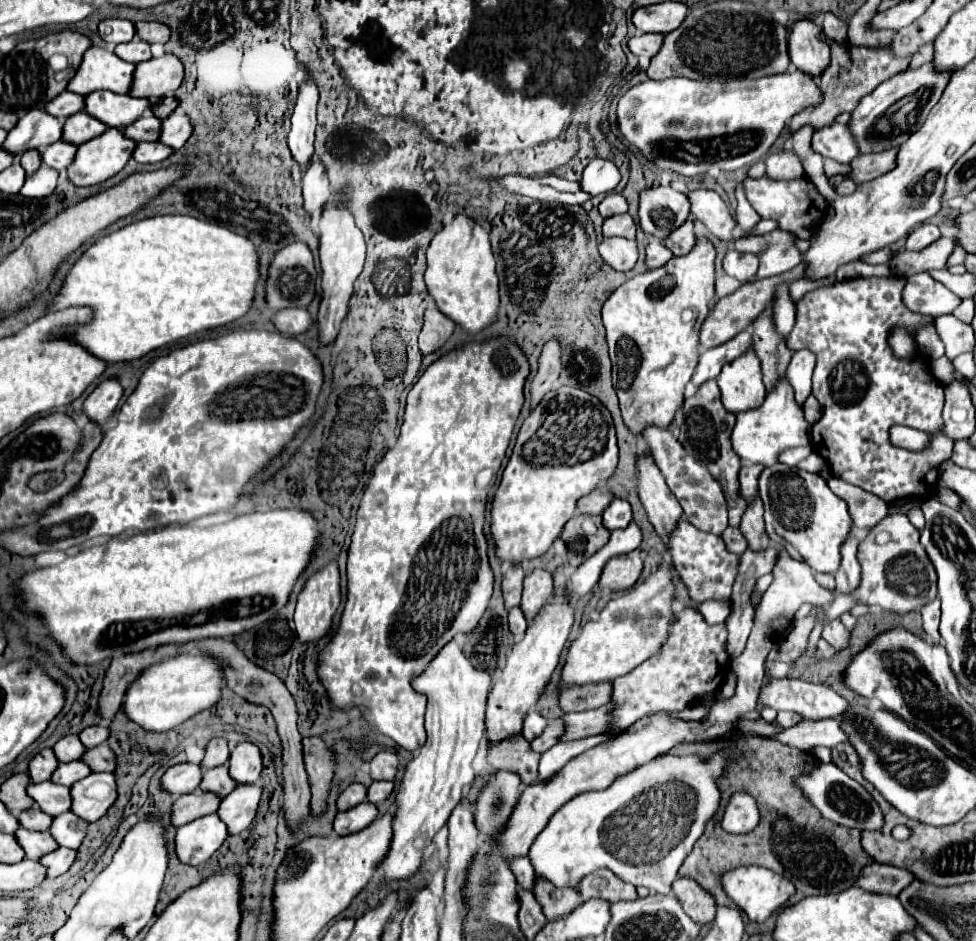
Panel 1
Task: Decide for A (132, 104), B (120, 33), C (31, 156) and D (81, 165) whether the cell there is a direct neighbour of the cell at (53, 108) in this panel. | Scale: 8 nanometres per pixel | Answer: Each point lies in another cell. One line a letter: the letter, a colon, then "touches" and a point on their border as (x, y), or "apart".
A: touches (83, 102)
B: apart
C: apart
D: apart

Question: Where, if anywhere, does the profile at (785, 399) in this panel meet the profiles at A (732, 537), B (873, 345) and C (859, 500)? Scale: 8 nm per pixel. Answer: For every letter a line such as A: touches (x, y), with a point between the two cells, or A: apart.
A: apart
B: touches (809, 435)
C: apart

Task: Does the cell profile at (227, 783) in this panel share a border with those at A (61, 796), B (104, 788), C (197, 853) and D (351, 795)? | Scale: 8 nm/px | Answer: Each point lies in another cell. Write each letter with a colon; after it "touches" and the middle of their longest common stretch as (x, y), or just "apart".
A: apart
B: apart
C: apart
D: apart

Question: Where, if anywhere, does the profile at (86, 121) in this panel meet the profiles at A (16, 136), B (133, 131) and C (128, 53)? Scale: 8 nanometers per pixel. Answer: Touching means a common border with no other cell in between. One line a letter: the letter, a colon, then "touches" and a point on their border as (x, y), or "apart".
A: touches (62, 130)
B: apart
C: apart

